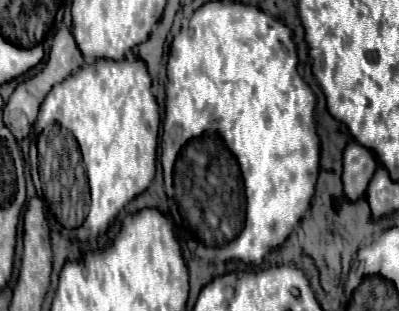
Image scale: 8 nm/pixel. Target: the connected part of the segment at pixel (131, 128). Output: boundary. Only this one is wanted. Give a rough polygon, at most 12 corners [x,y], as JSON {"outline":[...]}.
{"outline":[[139,59],[57,83],[36,133],[77,137],[105,233],[155,177],[159,107]]}

